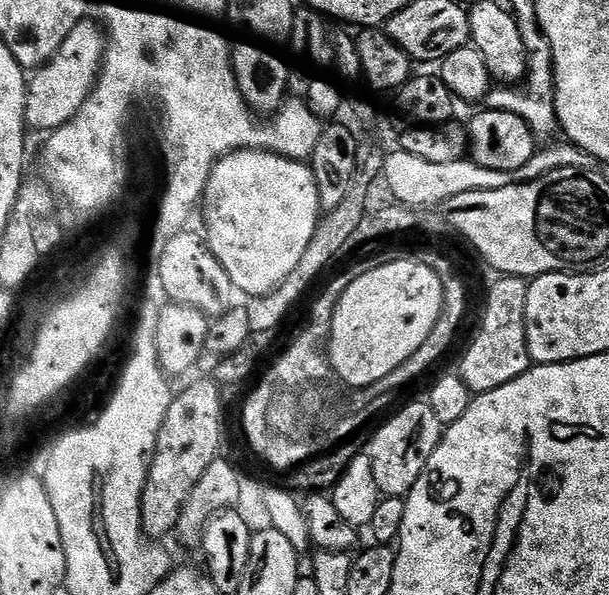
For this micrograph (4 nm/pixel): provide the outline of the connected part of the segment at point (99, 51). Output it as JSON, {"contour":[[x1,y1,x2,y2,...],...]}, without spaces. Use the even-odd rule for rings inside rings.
{"contour":[[80,21,63,39,59,51,28,78,25,91,25,124,40,135,48,135,63,127,83,107,83,103,93,93,97,75,101,71,101,61,105,57,105,39,91,23]]}

